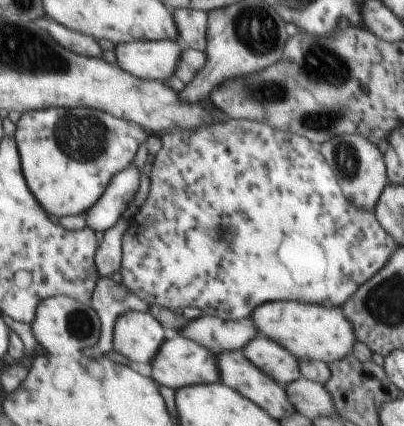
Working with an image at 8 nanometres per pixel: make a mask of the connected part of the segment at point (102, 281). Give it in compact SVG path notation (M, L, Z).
M100 276L95 285L95 292L89 301L98 315L99 339L97 343L81 350L83 358L89 356L96 360L113 350L112 331L115 320L126 311L147 312L149 306L129 291L122 283L113 282L110 278Z

